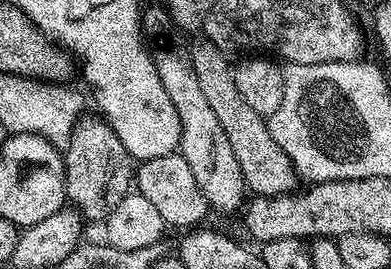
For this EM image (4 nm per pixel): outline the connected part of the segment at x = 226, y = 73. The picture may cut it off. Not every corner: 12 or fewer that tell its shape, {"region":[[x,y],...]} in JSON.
{"region":[[189,43],[196,80],[249,193],[291,193],[300,179],[267,119],[236,89],[227,51]]}

